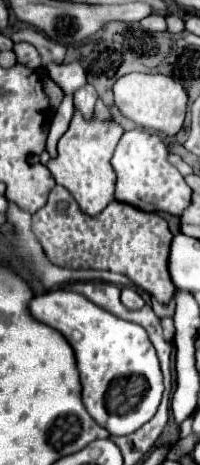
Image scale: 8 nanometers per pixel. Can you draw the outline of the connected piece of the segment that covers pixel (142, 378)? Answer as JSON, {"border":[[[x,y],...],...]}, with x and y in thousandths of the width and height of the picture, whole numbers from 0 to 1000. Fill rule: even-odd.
{"border":[[[260,624],[180,637],[150,649],[150,671],[180,688],[310,714],[370,748],[420,830],[420,873],[510,920],[530,920],[560,938],[630,938],[780,890],[820,843],[810,800],[780,753],[740,735],[740,718],[710,701],[610,688],[350,624]],[[560,817],[570,852],[550,843]]]}

